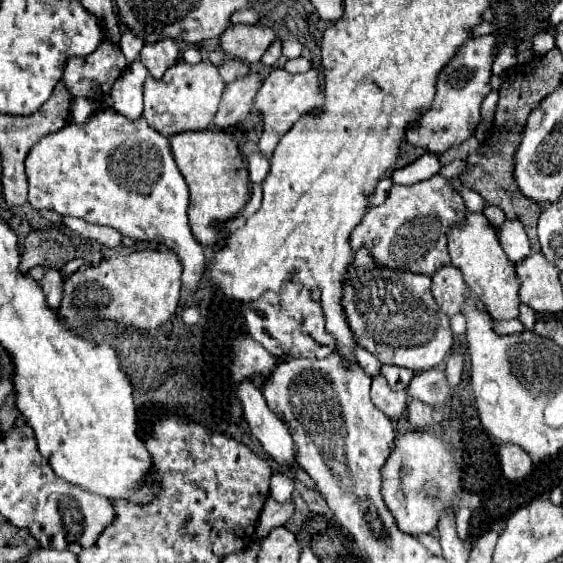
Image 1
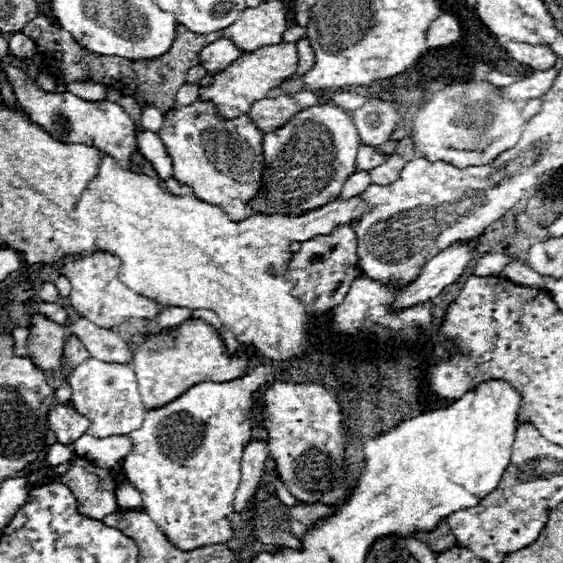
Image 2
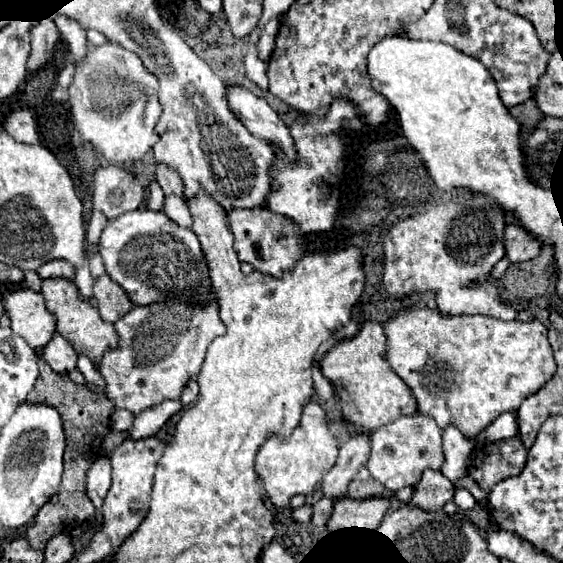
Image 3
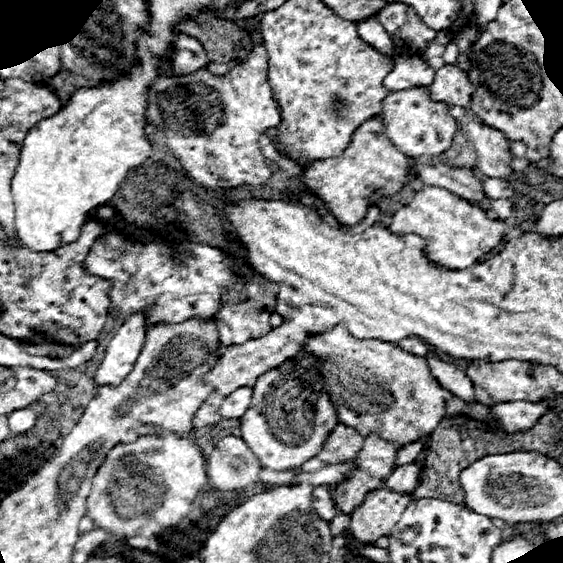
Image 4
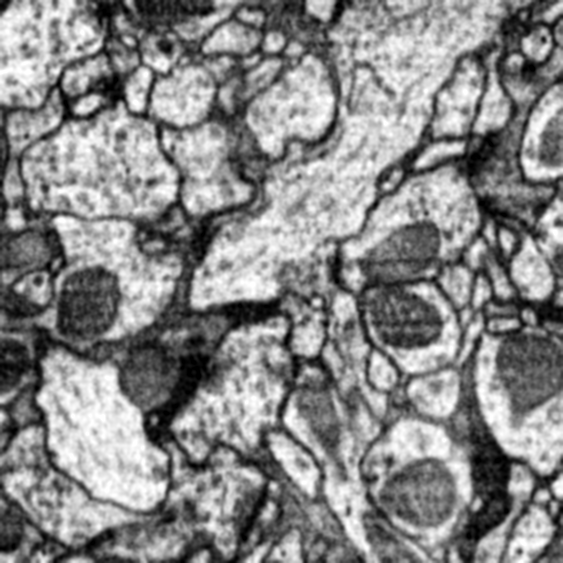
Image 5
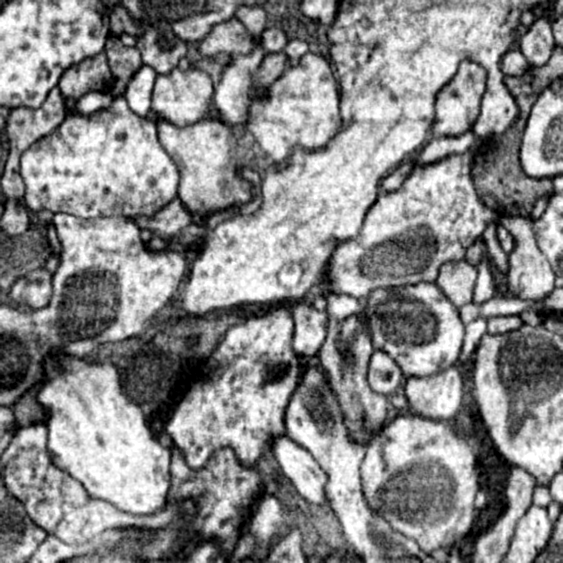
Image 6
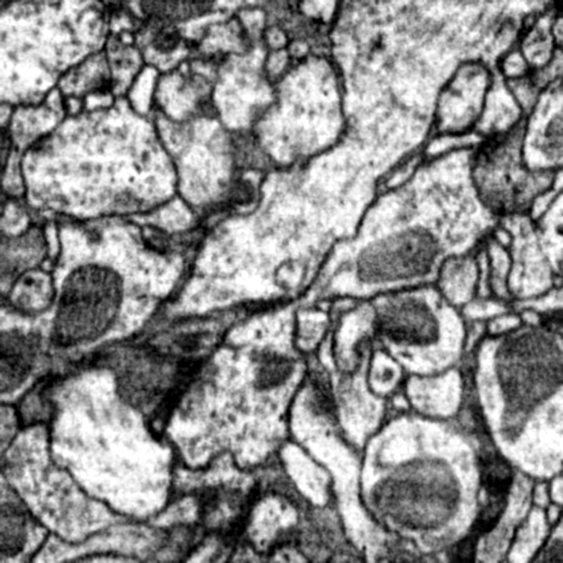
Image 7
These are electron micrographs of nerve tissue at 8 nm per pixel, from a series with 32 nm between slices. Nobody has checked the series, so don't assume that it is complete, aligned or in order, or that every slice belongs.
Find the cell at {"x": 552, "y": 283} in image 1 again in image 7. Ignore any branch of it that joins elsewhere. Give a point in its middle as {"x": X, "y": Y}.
{"x": 531, "y": 276}

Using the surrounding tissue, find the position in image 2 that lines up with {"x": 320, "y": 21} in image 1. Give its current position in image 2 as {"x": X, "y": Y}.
{"x": 19, "y": 267}

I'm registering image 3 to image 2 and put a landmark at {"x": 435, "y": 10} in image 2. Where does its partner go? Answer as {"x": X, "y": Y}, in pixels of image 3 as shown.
{"x": 4, "y": 140}

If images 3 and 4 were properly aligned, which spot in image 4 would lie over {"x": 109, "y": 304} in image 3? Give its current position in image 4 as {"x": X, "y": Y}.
{"x": 344, "y": 444}

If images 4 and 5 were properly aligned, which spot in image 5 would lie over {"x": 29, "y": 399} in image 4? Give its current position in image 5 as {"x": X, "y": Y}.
{"x": 300, "y": 560}

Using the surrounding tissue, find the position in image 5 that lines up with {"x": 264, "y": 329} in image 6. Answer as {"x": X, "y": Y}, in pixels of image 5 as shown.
{"x": 264, "y": 329}

